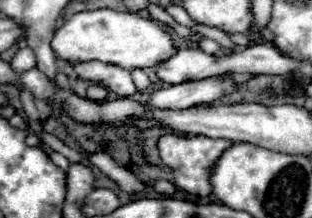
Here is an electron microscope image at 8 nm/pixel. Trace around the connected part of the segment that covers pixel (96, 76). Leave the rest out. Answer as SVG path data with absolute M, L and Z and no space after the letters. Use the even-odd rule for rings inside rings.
M85 61L85 63L75 63L73 67L79 79L99 83L109 91L117 93L119 97L131 97L137 91L131 73L117 65L107 65L101 61Z

